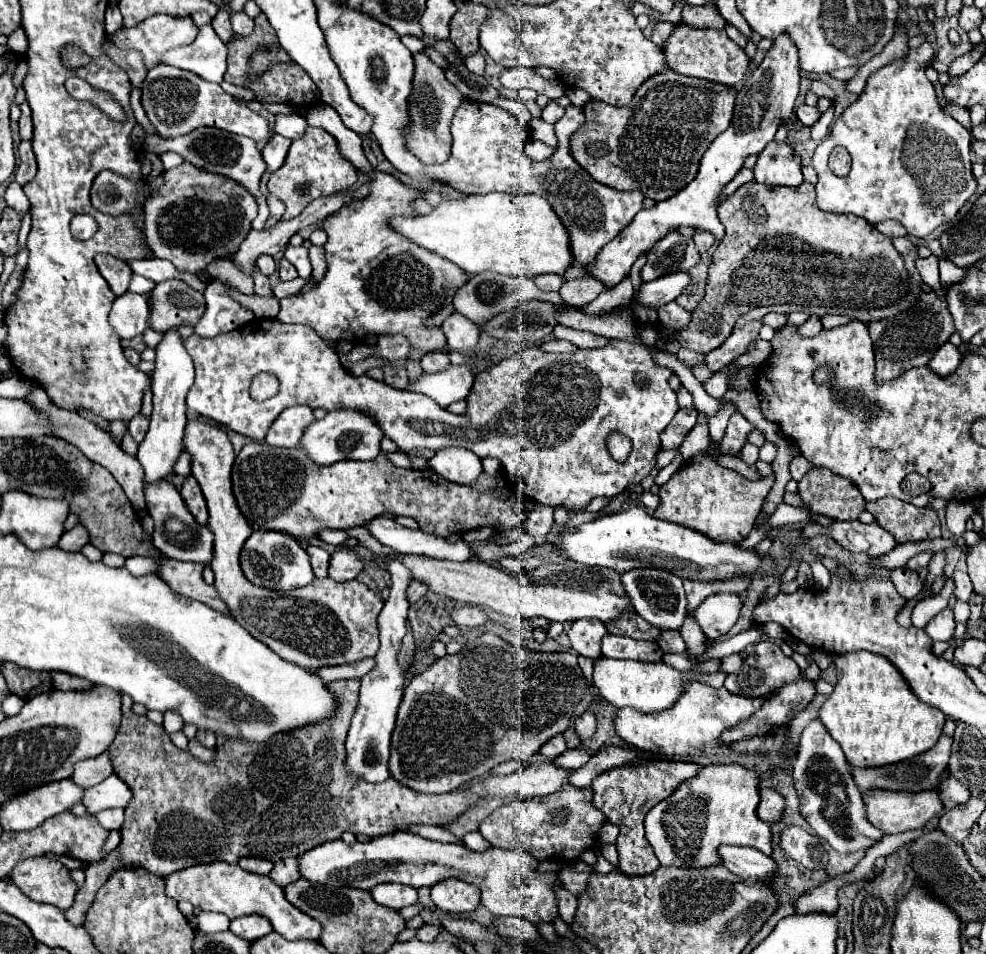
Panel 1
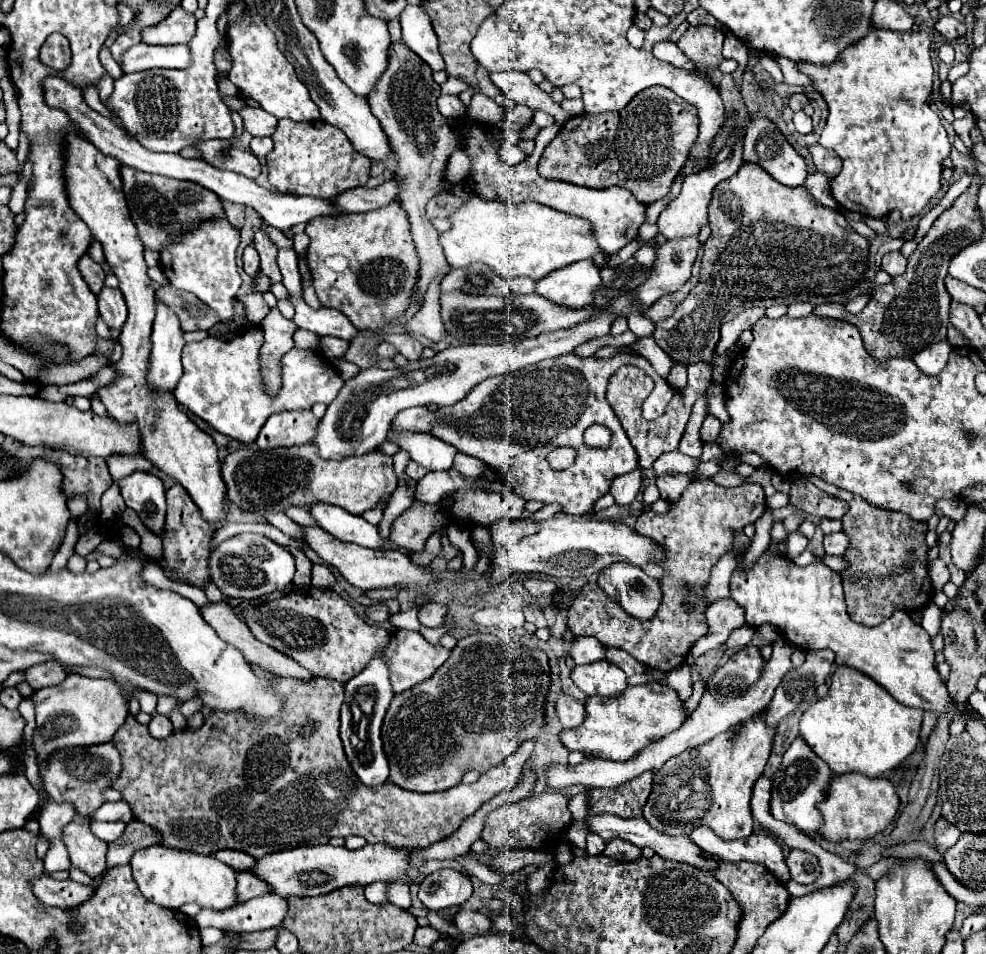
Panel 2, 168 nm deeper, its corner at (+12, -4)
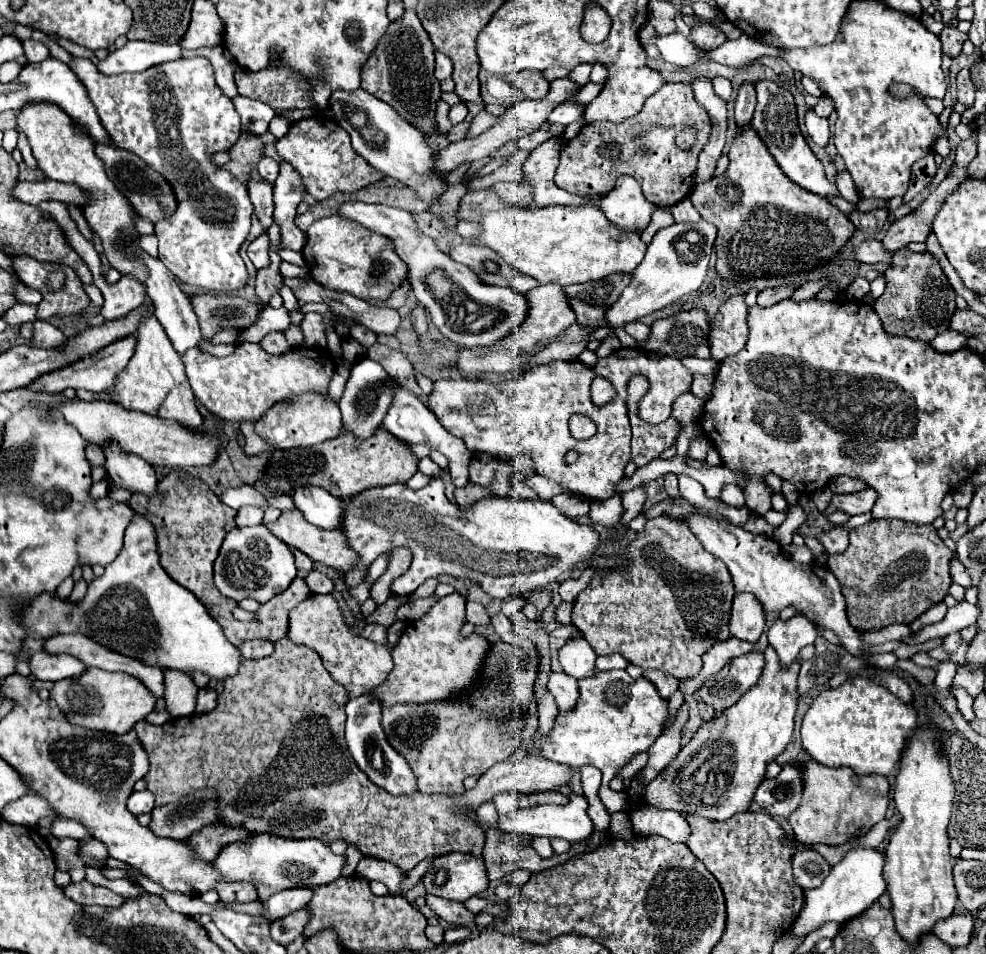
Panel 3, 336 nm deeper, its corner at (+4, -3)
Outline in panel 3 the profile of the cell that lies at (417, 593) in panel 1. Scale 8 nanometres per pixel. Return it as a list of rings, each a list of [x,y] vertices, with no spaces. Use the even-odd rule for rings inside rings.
[[[367,624],[361,632],[361,636],[373,640],[373,642],[385,642],[387,640],[387,628],[383,624]]]

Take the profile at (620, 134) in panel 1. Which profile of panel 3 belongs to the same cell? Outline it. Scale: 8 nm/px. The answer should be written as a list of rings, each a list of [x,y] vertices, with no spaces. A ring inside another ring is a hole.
[[[673,82],[665,84],[661,90],[647,98],[641,110],[641,120],[649,126],[643,132],[651,134],[651,142],[643,138],[619,140],[611,138],[609,132],[585,126],[561,148],[561,162],[555,172],[555,184],[573,194],[607,194],[621,174],[629,174],[641,184],[645,198],[655,206],[673,206],[687,198],[693,190],[697,154],[705,146],[711,132],[707,112],[695,102],[687,84]],[[687,128],[695,132],[695,144],[689,150],[681,150],[675,146],[675,138]]]

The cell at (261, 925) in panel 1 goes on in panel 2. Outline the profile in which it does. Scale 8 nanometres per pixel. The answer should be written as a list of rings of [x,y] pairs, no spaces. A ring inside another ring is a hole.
[[[267,893],[263,897],[237,903],[231,909],[223,911],[201,909],[195,915],[195,921],[199,927],[217,927],[221,931],[227,929],[237,933],[251,933],[281,925],[285,913],[287,913],[287,899],[275,893]]]

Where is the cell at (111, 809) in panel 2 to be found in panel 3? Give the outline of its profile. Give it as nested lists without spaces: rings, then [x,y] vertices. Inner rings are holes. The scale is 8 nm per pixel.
[[[143,790],[143,792],[133,792],[133,794],[129,796],[129,800],[127,800],[127,810],[129,810],[131,814],[135,814],[135,816],[139,816],[139,814],[149,814],[149,812],[155,808],[153,802],[155,802],[155,796],[153,796],[151,792],[147,792],[147,790]]]

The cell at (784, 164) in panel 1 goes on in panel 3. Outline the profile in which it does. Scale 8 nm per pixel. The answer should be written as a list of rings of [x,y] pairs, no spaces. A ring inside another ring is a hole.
[[[769,80],[757,82],[755,92],[757,92],[757,108],[755,108],[751,126],[757,132],[757,136],[763,140],[763,144],[767,146],[767,150],[771,152],[771,156],[775,158],[779,168],[785,172],[785,176],[789,180],[793,180],[795,184],[799,184],[801,188],[815,192],[819,196],[825,196],[825,198],[839,196],[837,186],[825,178],[823,164],[815,158],[815,154],[807,146],[807,142],[797,126],[797,112],[795,112],[795,102],[793,102],[791,92]]]

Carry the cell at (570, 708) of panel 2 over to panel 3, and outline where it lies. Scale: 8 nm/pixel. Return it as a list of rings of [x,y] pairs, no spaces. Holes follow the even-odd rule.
[[[551,672],[547,688],[555,696],[559,712],[569,712],[569,708],[573,708],[573,704],[577,704],[579,688],[577,688],[577,680],[573,676],[567,676],[561,672]]]

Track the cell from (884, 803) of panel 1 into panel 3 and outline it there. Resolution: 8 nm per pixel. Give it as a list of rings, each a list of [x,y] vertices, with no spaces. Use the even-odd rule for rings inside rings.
[[[807,760],[803,764],[803,780],[805,780],[805,790],[803,790],[803,800],[801,806],[787,818],[789,824],[793,826],[795,838],[807,844],[829,844],[829,846],[839,846],[851,840],[853,836],[867,834],[879,820],[885,818],[885,812],[889,808],[889,782],[885,776],[857,776],[851,768],[829,768],[823,764],[817,764],[815,760]]]

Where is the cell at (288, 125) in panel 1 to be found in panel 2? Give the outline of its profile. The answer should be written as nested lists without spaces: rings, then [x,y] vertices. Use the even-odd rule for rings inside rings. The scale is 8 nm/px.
[[[245,105],[239,111],[239,115],[243,119],[245,131],[249,131],[253,137],[269,137],[269,135],[273,135],[277,119],[273,115],[269,115],[265,109]]]

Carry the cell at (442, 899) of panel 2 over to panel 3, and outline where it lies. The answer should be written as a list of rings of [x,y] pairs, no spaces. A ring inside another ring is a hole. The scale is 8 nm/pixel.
[[[451,852],[439,856],[431,870],[423,876],[425,890],[455,902],[465,902],[487,888],[483,860],[471,854]]]

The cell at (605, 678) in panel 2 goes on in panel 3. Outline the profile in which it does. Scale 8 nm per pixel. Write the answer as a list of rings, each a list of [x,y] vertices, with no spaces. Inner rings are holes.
[[[569,640],[559,650],[559,664],[565,674],[581,680],[585,676],[593,676],[595,672],[595,656],[585,640]]]

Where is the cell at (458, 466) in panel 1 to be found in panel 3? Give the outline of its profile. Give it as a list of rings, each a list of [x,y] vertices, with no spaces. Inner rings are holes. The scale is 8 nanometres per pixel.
[[[399,388],[395,392],[393,404],[391,404],[391,408],[389,408],[383,424],[385,424],[387,432],[391,432],[395,438],[399,438],[401,442],[405,442],[409,446],[413,446],[413,444],[425,444],[427,442],[431,450],[437,450],[437,452],[445,454],[449,458],[448,471],[456,488],[464,487],[469,482],[471,452],[465,448],[465,442],[457,440],[457,436],[445,432],[445,428],[441,428],[439,420],[433,416],[433,412],[429,412],[425,408],[425,404],[413,392],[407,392],[403,388]]]

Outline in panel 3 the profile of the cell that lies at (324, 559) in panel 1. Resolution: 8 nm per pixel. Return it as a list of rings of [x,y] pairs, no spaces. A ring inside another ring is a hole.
[[[293,550],[293,554],[295,554],[295,564],[297,564],[297,576],[307,578],[307,574],[313,570],[313,560],[305,556],[301,550]]]

